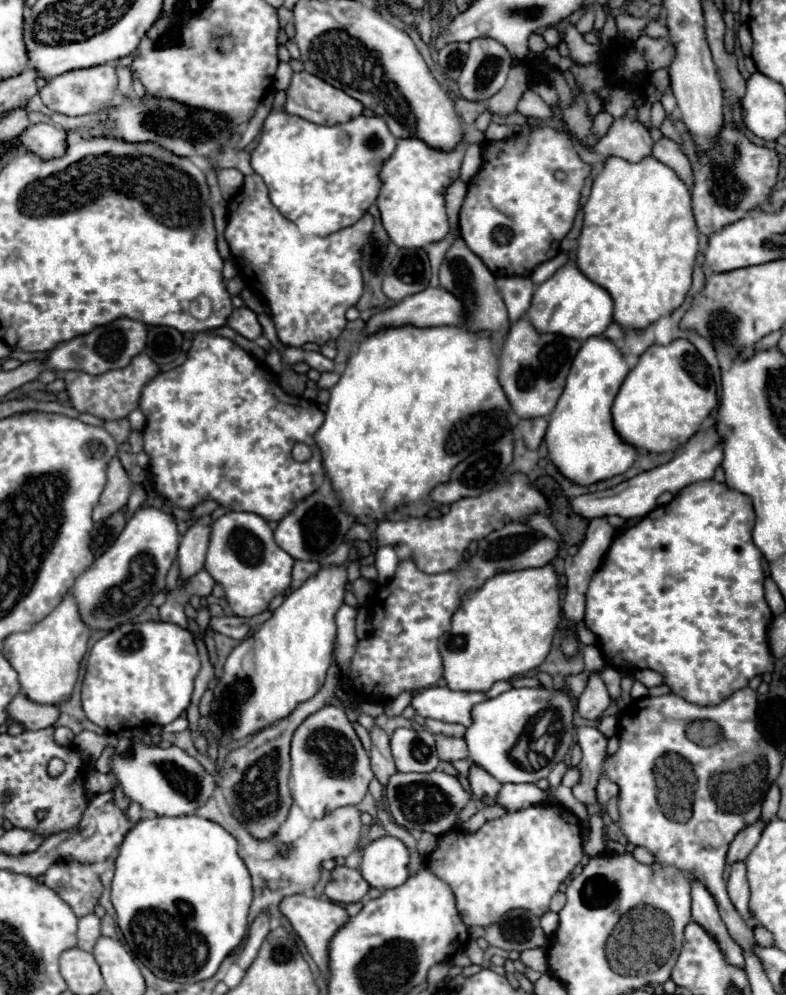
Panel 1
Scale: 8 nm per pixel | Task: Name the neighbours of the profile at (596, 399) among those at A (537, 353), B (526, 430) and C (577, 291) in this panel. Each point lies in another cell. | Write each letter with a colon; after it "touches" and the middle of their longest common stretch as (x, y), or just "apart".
A: touches (565, 380)
B: touches (545, 430)
C: touches (591, 336)

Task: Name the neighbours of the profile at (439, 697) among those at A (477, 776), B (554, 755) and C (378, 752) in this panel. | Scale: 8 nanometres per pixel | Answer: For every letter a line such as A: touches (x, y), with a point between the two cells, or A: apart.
A: apart
B: touches (472, 709)
C: apart

